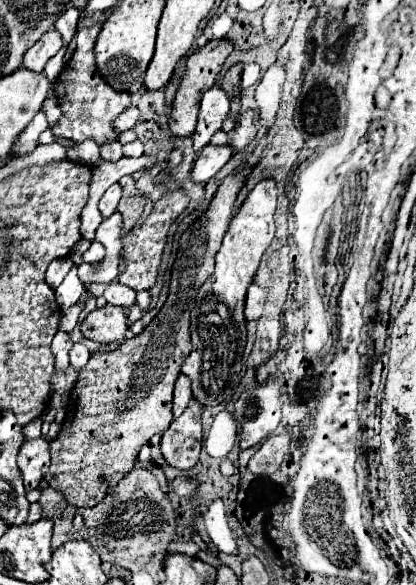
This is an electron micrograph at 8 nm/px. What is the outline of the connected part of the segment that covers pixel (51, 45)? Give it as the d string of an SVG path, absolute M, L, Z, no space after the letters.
M49 29L23 57L23 67L31 69L31 71L43 71L45 63L61 49L61 37L55 29Z

